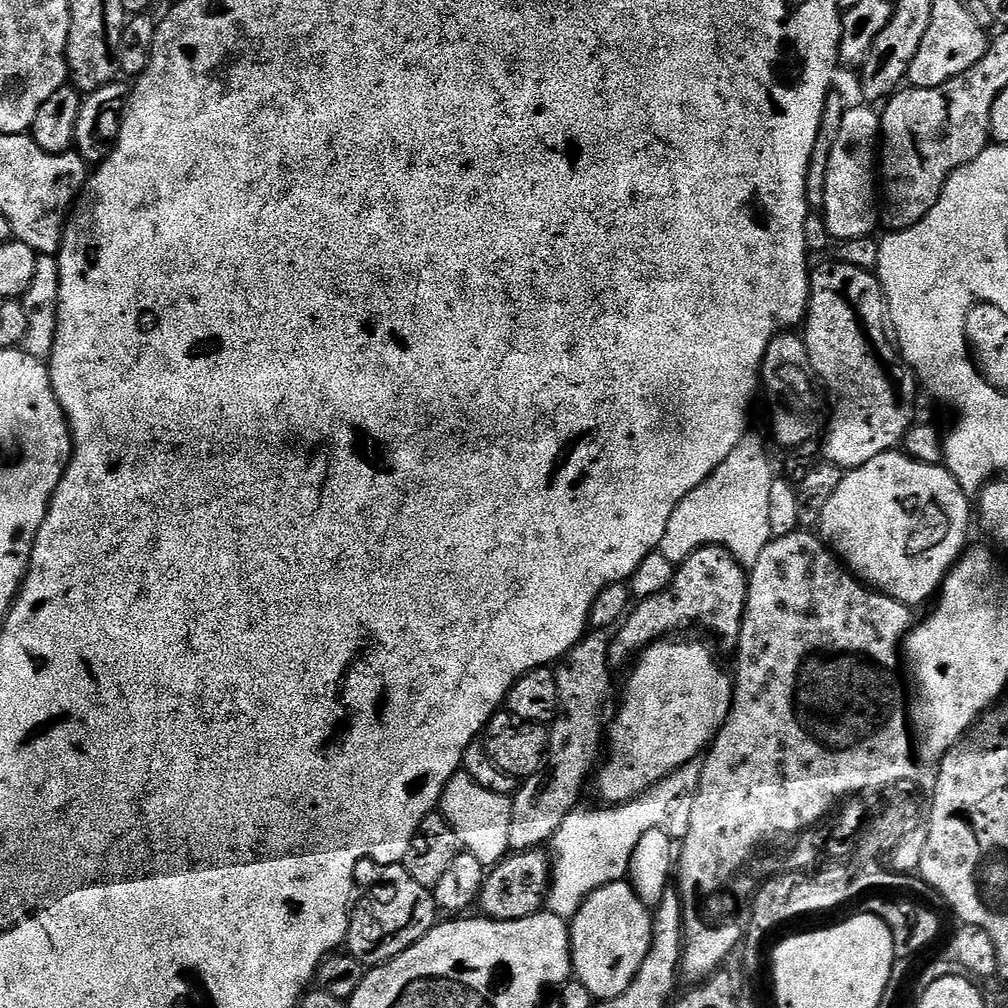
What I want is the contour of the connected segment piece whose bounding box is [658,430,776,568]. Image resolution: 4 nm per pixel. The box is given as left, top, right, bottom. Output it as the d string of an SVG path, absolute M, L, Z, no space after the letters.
M755 430L745 433L738 446L730 452L730 457L720 463L705 482L700 483L693 492L686 494L686 498L682 498L682 502L676 504L674 514L670 514L670 523L666 526L666 534L662 534L659 552L666 554L672 564L679 566L686 558L690 558L690 554L694 554L694 550L722 544L724 548L731 550L741 565L750 568L758 562L762 550L773 539L770 530L770 491L775 479L776 473L772 470L768 446L763 436Z

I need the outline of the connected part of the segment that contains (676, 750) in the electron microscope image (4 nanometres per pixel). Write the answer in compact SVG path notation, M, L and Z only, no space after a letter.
M680 638L657 640L635 657L636 665L620 696L620 709L613 720L611 717L606 728L606 755L594 776L596 788L605 805L627 804L635 796L640 796L660 780L666 779L671 772L678 771L683 764L693 763L715 740L732 708L733 677L729 673L727 676L716 665L711 650L702 641L676 639Z

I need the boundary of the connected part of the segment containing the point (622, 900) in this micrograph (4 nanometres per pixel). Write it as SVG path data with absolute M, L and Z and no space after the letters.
M619 880L610 886L602 886L586 898L582 910L570 921L570 939L572 941L572 967L575 979L597 1001L613 1000L622 994L636 980L638 970L652 945L652 912L649 905L642 903L640 895L632 889L631 883Z

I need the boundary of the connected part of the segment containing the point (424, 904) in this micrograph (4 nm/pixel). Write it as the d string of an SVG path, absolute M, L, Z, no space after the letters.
M404 874L401 880L380 884L370 889L361 900L359 897L355 901L348 917L346 951L366 966L385 964L387 960L392 960L414 946L414 942L421 940L437 923L438 909L432 889L418 886L418 882Z

